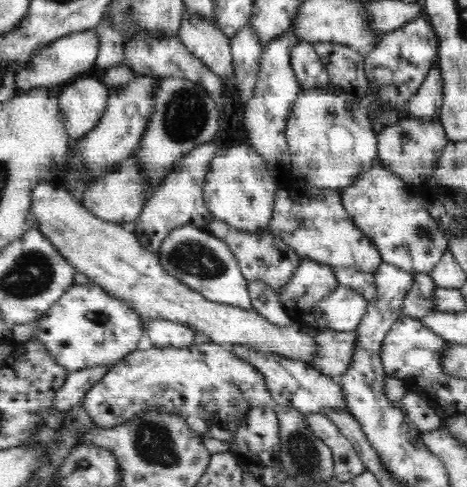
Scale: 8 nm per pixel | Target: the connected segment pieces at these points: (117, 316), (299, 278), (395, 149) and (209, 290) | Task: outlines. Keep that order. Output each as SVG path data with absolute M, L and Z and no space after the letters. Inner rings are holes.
M90 282L89 285L74 284L66 290L37 322L32 338L41 342L42 349L53 358L53 362L68 372L76 372L117 364L138 350L143 334L140 315L132 305Z
M302 257L293 278L278 294L284 311L289 316L296 312L308 316L311 308L339 287L332 268Z
M412 116L386 125L376 135L378 165L391 170L409 186L429 185L429 179L434 174L437 160L449 143L440 120L422 122L412 119Z
M184 225L172 230L162 241L157 255L164 272L185 280L188 286L194 288L206 300L252 310L253 306L247 289L248 281L244 278L238 261L225 242L211 236L206 230L194 225Z

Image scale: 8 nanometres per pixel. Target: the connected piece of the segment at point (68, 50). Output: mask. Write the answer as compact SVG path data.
M96 27L84 30L82 33L68 34L68 37L60 38L58 41L50 42L48 45L40 47L35 54L29 57L28 66L15 71L14 85L16 85L16 90L28 91L31 88L50 88L50 86L54 90L60 82L64 82L67 85L71 79L76 77L76 74L88 70L90 66L96 66L100 42L95 30Z

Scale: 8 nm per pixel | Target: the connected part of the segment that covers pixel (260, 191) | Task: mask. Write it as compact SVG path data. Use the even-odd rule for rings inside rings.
M238 144L218 151L212 159L205 182L205 203L214 217L230 227L252 234L270 230L273 200L278 194L278 185L273 178L273 169L250 145Z

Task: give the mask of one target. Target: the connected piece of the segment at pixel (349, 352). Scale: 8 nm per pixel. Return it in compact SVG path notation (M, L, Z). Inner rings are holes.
M315 328L313 339L317 344L316 356L311 366L330 378L339 378L349 367L355 348L356 331L337 332L330 329Z

